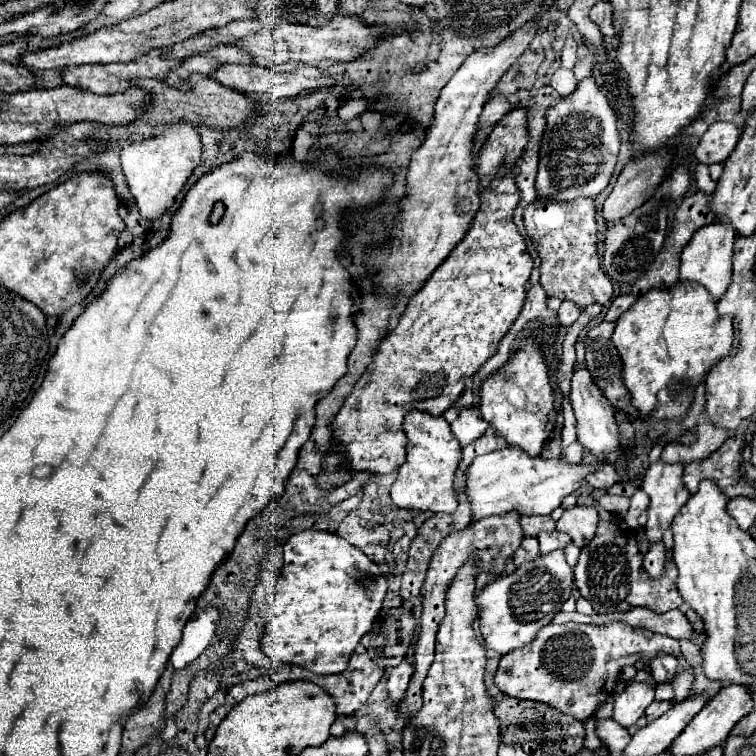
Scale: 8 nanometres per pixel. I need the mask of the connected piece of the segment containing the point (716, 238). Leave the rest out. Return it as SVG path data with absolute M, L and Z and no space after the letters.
M716 221L716 223L704 225L704 229L698 229L682 251L680 279L704 285L712 293L712 297L718 301L730 285L734 241L736 241L736 229L732 229L732 225L724 225L724 223Z

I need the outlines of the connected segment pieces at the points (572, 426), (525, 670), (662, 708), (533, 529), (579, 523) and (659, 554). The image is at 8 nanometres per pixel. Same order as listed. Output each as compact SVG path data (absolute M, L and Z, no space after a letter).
M563 397L562 411L564 416L564 423L562 429L562 443L561 443L561 454L560 459L565 457L566 448L577 439L576 433L576 420L572 410L570 401Z
M610 621L608 625L548 623L524 649L506 653L500 659L494 681L508 697L542 701L570 713L578 721L586 721L612 695L624 665L636 665L636 661L648 665L658 653L678 657L680 643L644 627L624 625L622 621Z
M652 701L646 709L646 719L654 721L654 719L662 717L670 707L672 707L672 703L668 703L668 701Z
M525 516L520 518L520 525L524 535L538 535L540 531L552 531L554 521L550 516Z
M576 505L556 521L558 531L566 531L578 547L584 547L596 533L598 527L598 511L594 507Z
M658 541L658 543L652 545L650 551L644 555L644 569L646 569L652 577L662 577L664 557L666 557L666 547L664 547L662 541Z

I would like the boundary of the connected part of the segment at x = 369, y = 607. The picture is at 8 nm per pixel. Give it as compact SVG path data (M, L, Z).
M300 531L296 535L292 535L286 545L284 545L284 569L281 570L279 575L274 577L272 581L274 585L268 589L268 595L264 597L264 609L268 613L268 623L264 625L264 639L262 639L262 651L272 657L272 659L278 659L282 663L292 663L292 665L298 665L298 667L304 667L312 673L318 673L318 675L332 675L332 673L342 673L350 661L350 655L354 653L356 645L360 643L360 639L372 629L374 625L374 619L376 615L380 613L382 609L382 601L386 597L386 591L388 591L388 583L384 579L384 573L378 569L378 565L366 557L360 549L356 549L354 545L350 545L348 541L344 541L342 537L334 535L334 533L328 533L328 531Z

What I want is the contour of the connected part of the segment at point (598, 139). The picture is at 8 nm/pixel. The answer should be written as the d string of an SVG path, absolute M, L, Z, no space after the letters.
M586 77L578 83L574 93L556 99L546 111L546 131L540 143L540 167L536 177L540 197L552 201L598 197L610 183L618 151L618 115L598 89L594 77Z

